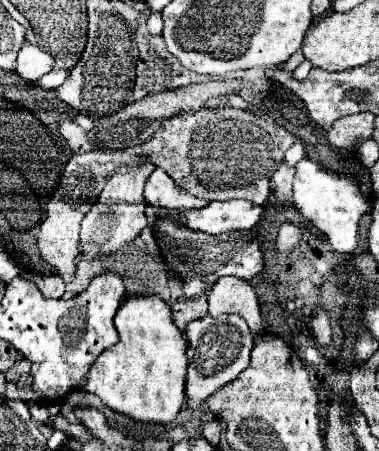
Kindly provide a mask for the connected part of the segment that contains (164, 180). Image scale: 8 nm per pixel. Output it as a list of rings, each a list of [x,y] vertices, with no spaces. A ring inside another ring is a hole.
[[[156,168],[150,174],[150,178],[144,186],[144,198],[152,206],[170,208],[170,210],[200,210],[210,204],[208,200],[190,196],[188,192],[178,188],[176,182],[162,168]]]

